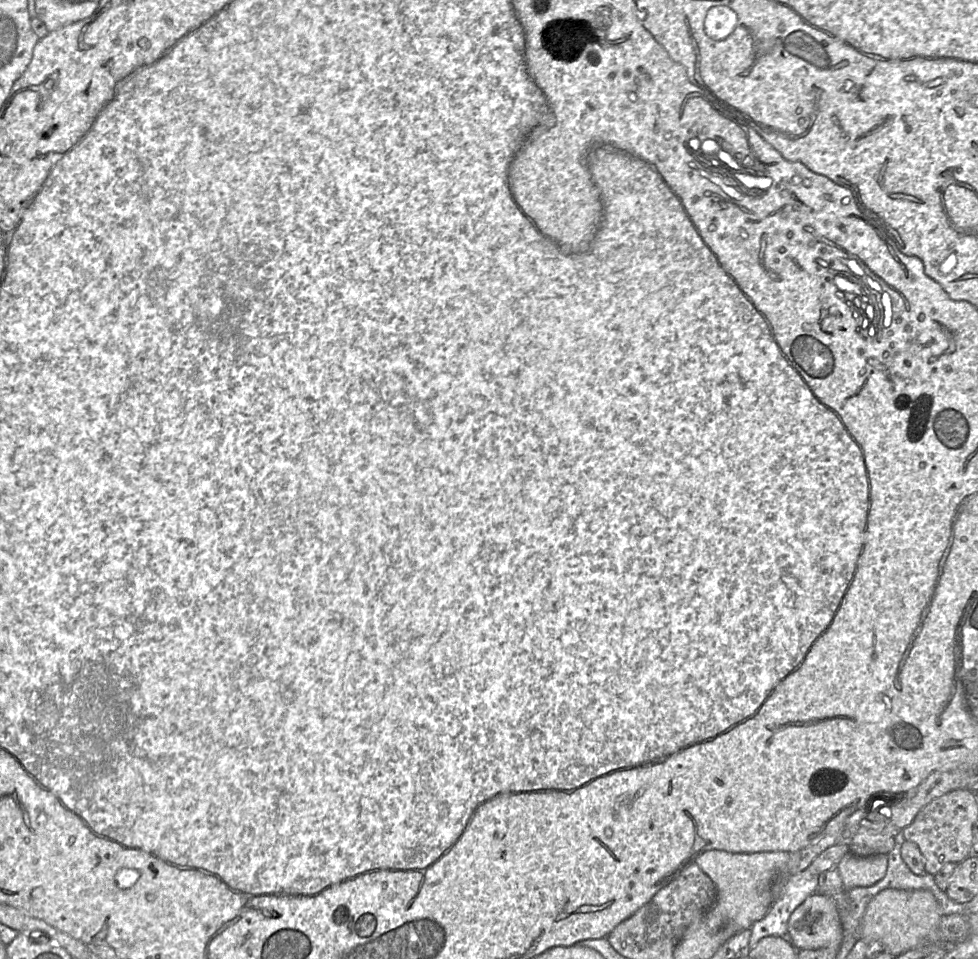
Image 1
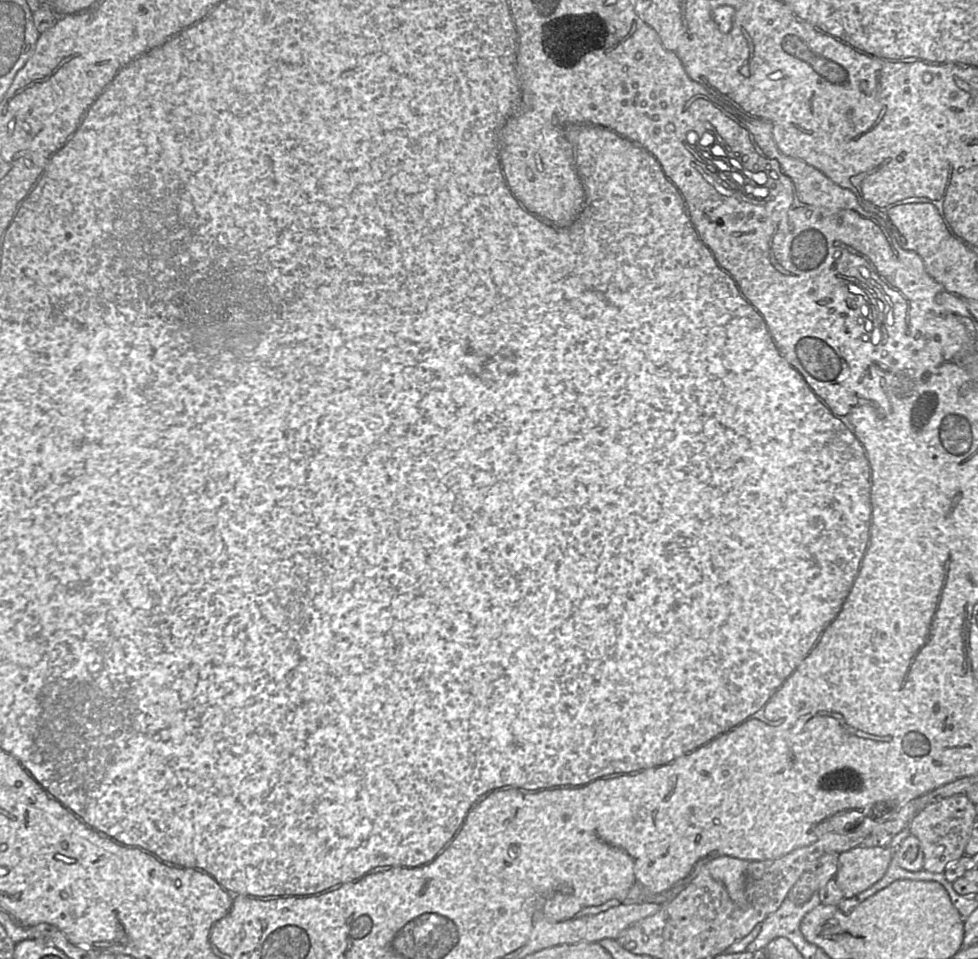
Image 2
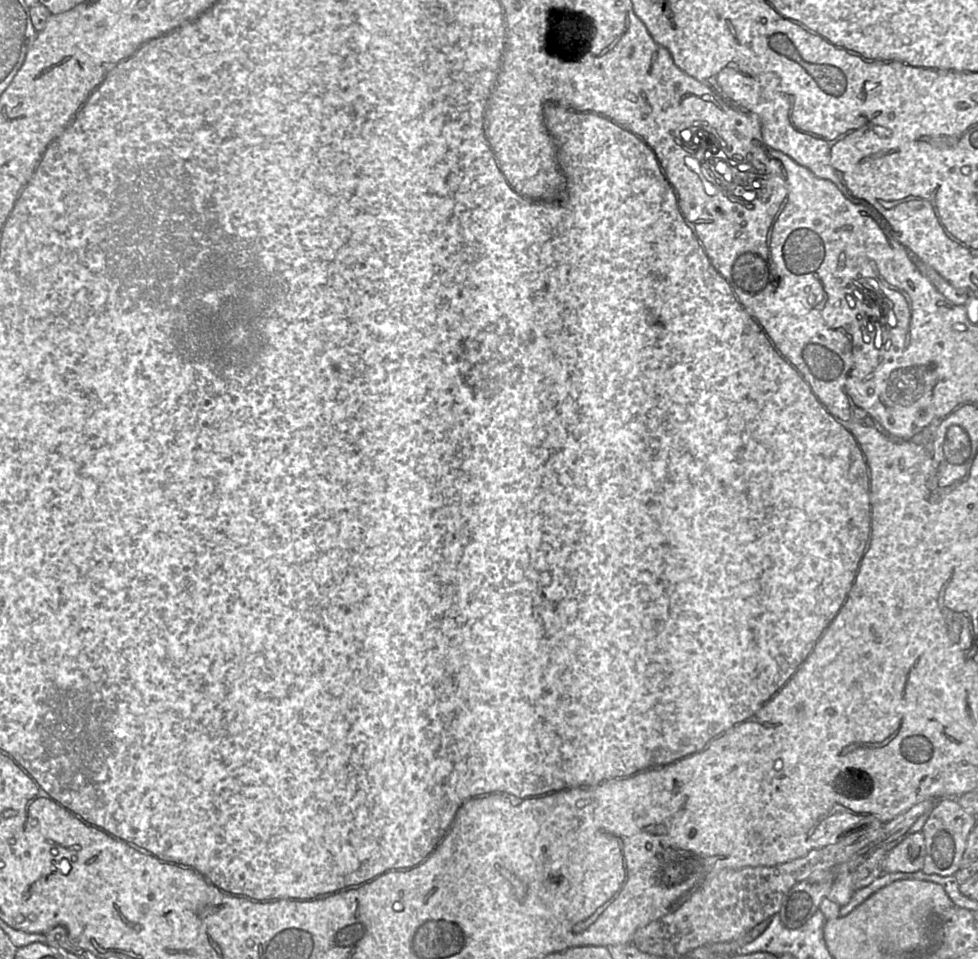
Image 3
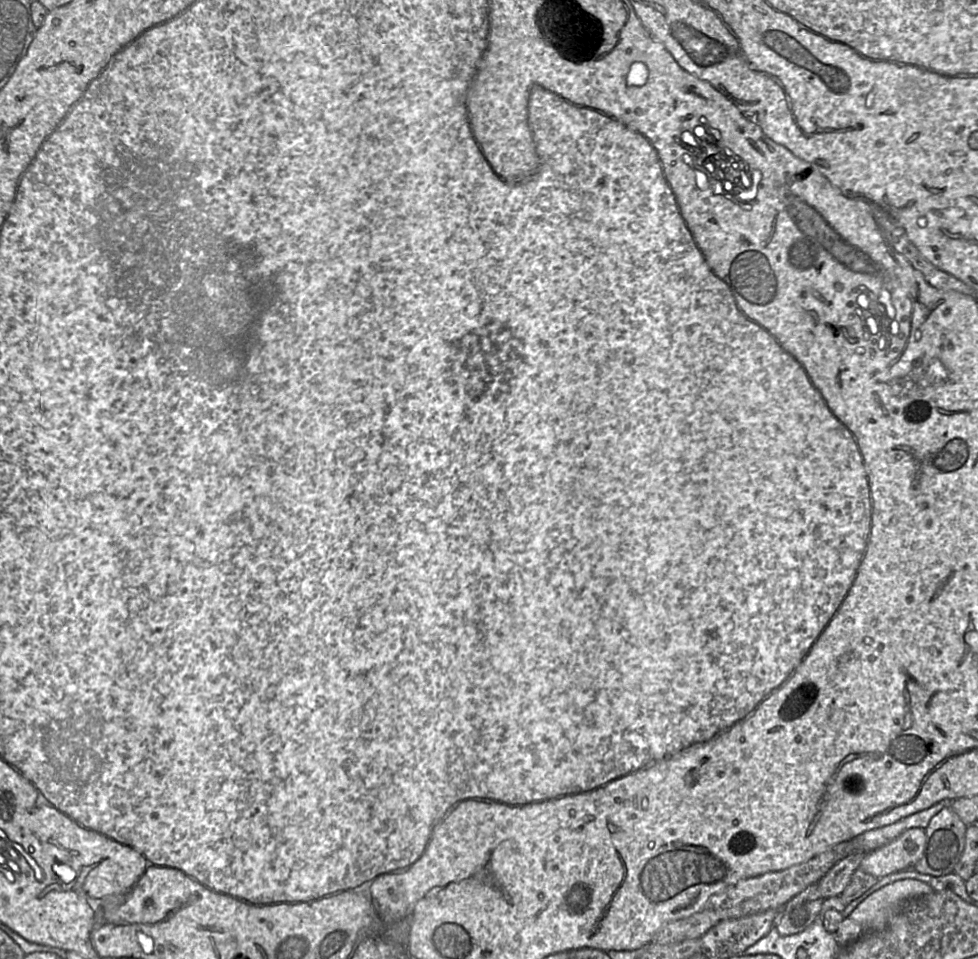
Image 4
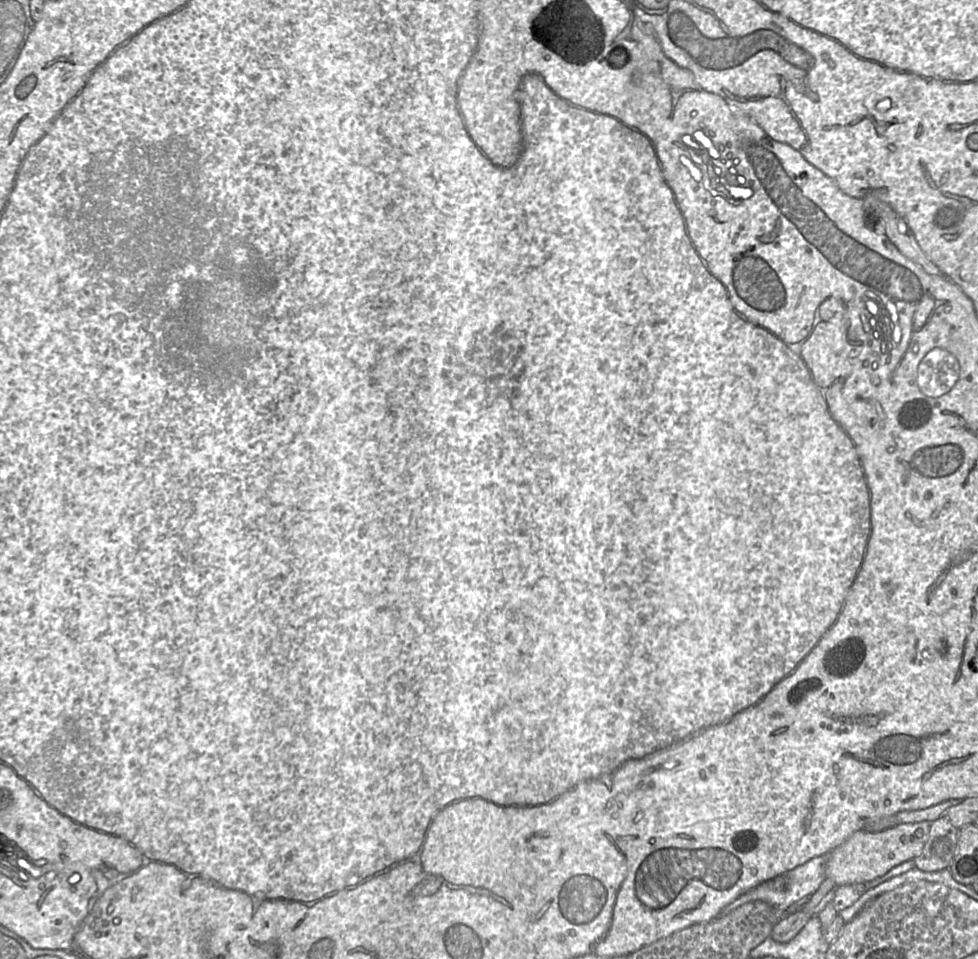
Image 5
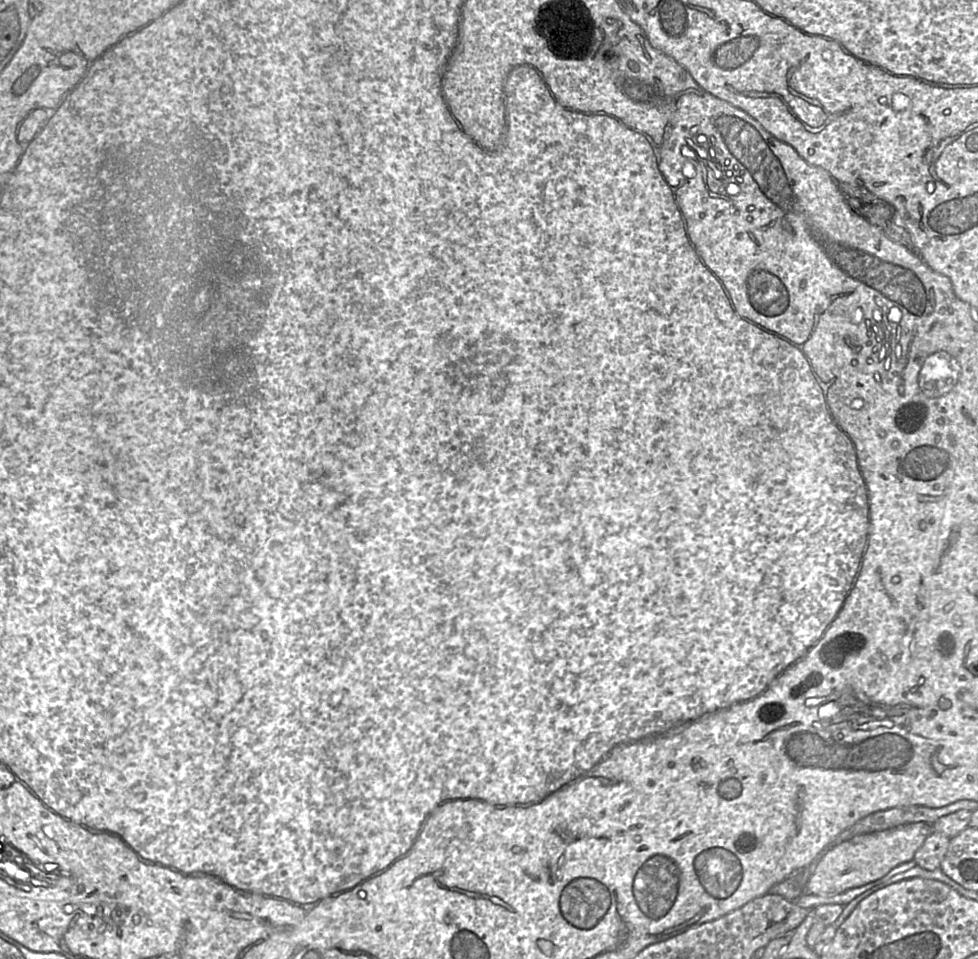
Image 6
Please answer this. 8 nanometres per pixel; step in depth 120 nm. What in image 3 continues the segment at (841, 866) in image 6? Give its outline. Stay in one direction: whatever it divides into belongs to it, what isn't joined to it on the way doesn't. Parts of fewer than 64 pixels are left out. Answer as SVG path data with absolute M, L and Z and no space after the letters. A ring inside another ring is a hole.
M921 831L906 837L901 843L888 851L882 863L883 873L921 871L924 865L926 846Z

